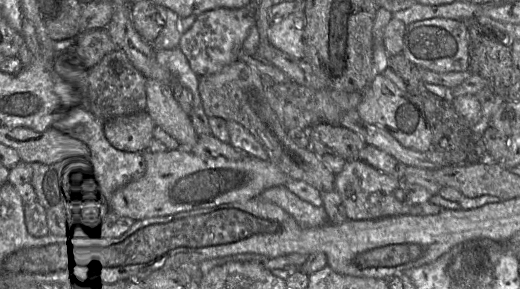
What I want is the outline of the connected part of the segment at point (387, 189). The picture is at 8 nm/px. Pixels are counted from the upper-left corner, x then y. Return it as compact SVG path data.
M361 160L347 161L342 171L335 176L335 190L343 201L348 220L369 220L395 215L410 215L411 208L416 204L408 204L395 196L395 191L400 187L401 183L401 180L382 173Z

